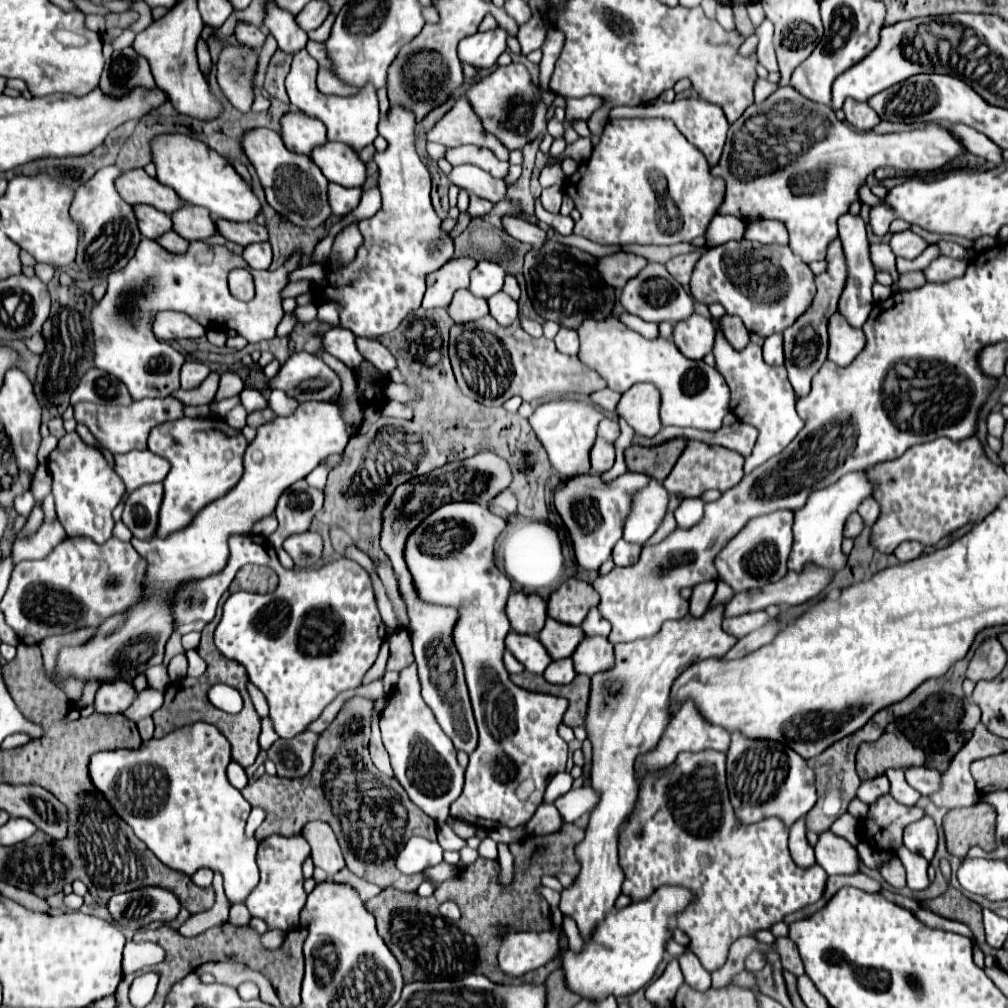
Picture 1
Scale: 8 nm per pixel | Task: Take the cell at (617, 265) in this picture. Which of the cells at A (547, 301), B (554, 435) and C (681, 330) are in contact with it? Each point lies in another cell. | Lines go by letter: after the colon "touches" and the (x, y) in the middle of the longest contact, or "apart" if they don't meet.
A: touches (600, 276)
B: apart
C: apart

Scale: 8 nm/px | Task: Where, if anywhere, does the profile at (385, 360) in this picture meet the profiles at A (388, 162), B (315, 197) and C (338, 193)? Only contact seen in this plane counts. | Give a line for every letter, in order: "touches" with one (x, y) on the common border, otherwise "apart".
A: touches (366, 337)
B: apart
C: apart

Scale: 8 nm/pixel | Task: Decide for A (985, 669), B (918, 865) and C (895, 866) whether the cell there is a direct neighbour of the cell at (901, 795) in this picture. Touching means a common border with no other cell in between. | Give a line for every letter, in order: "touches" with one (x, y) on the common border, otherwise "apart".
A: apart
B: apart
C: apart

